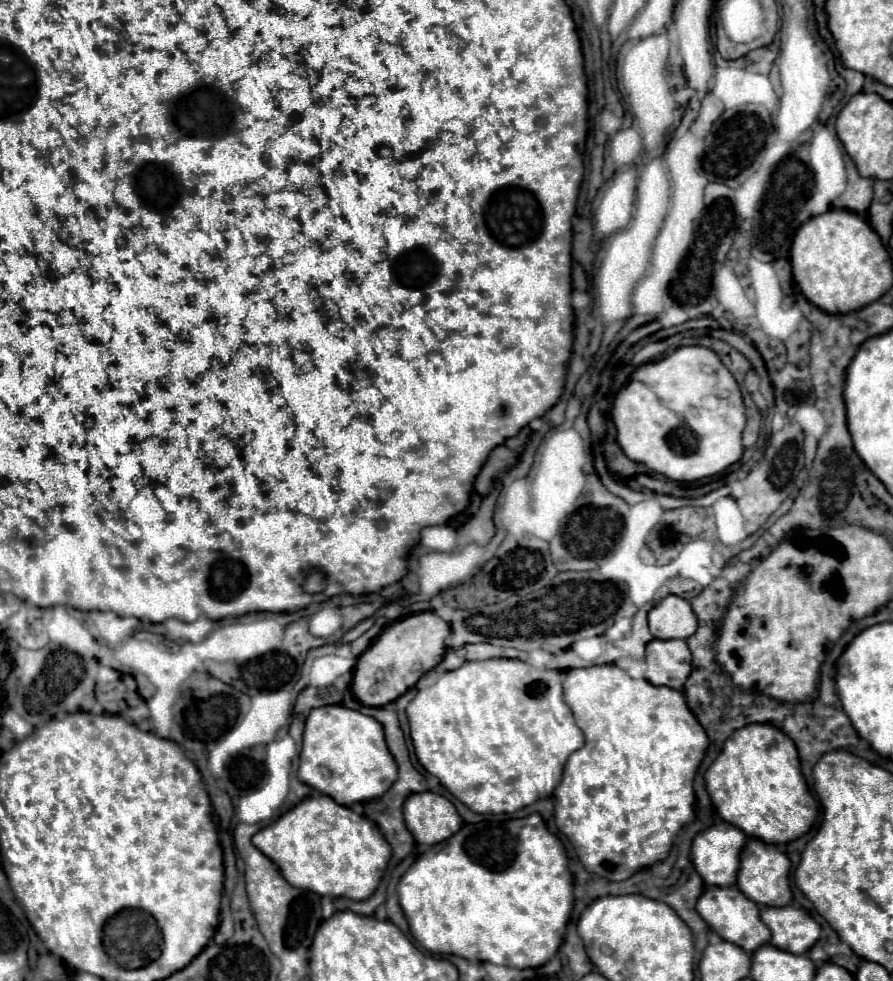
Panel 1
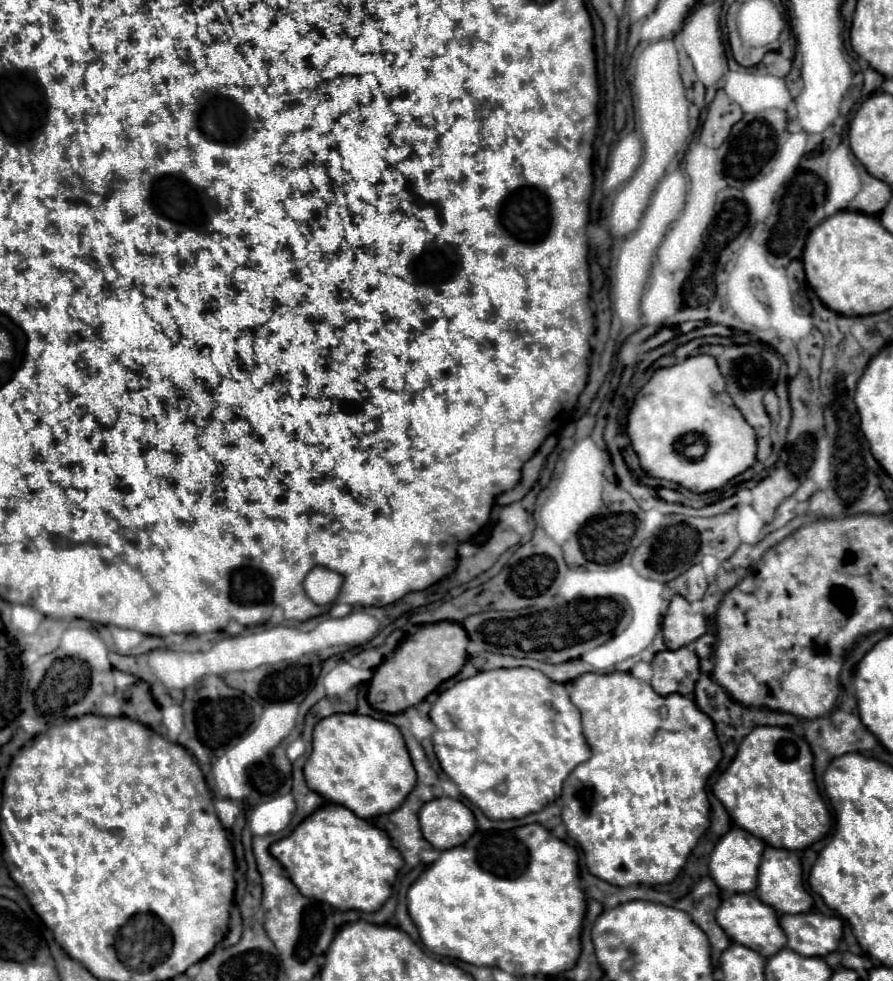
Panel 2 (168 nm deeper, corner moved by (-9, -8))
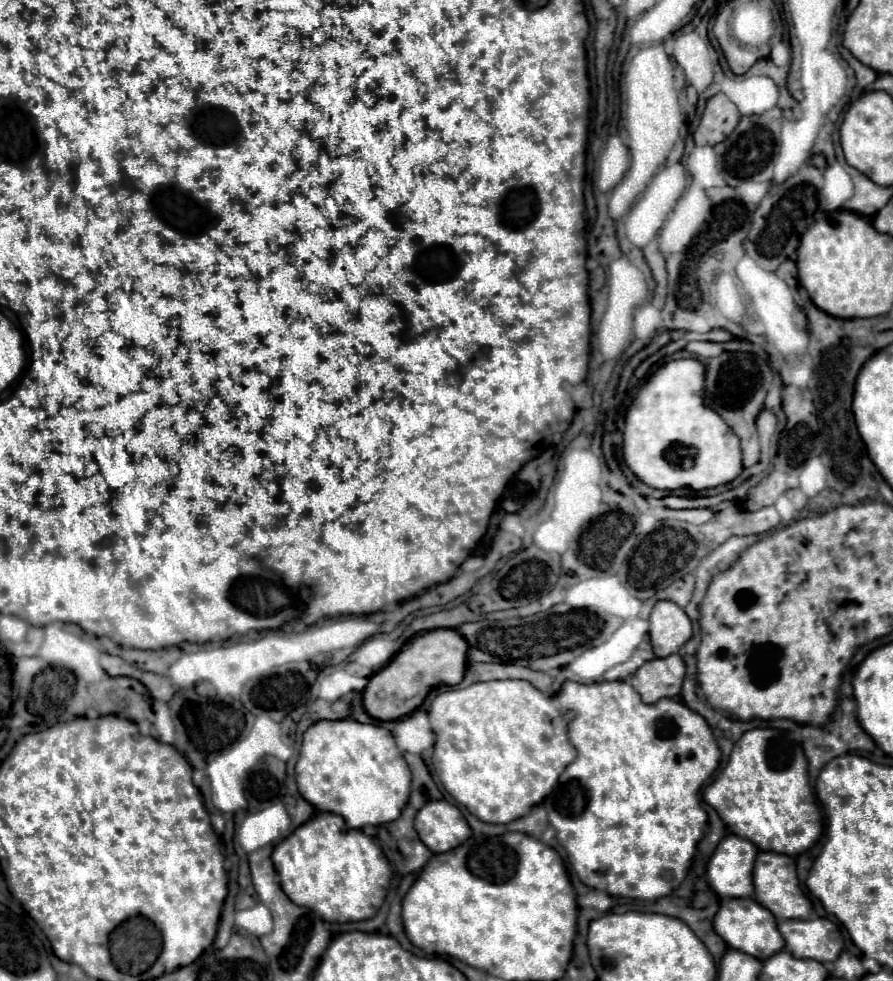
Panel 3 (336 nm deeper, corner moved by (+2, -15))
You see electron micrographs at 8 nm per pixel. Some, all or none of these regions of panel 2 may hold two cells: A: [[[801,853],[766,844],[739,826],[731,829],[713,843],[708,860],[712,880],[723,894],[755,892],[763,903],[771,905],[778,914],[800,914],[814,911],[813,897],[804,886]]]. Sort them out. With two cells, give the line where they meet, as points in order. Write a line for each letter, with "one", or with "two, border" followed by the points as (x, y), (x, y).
A: two, border (766, 846), (763, 849), (758, 864), (755, 891)

